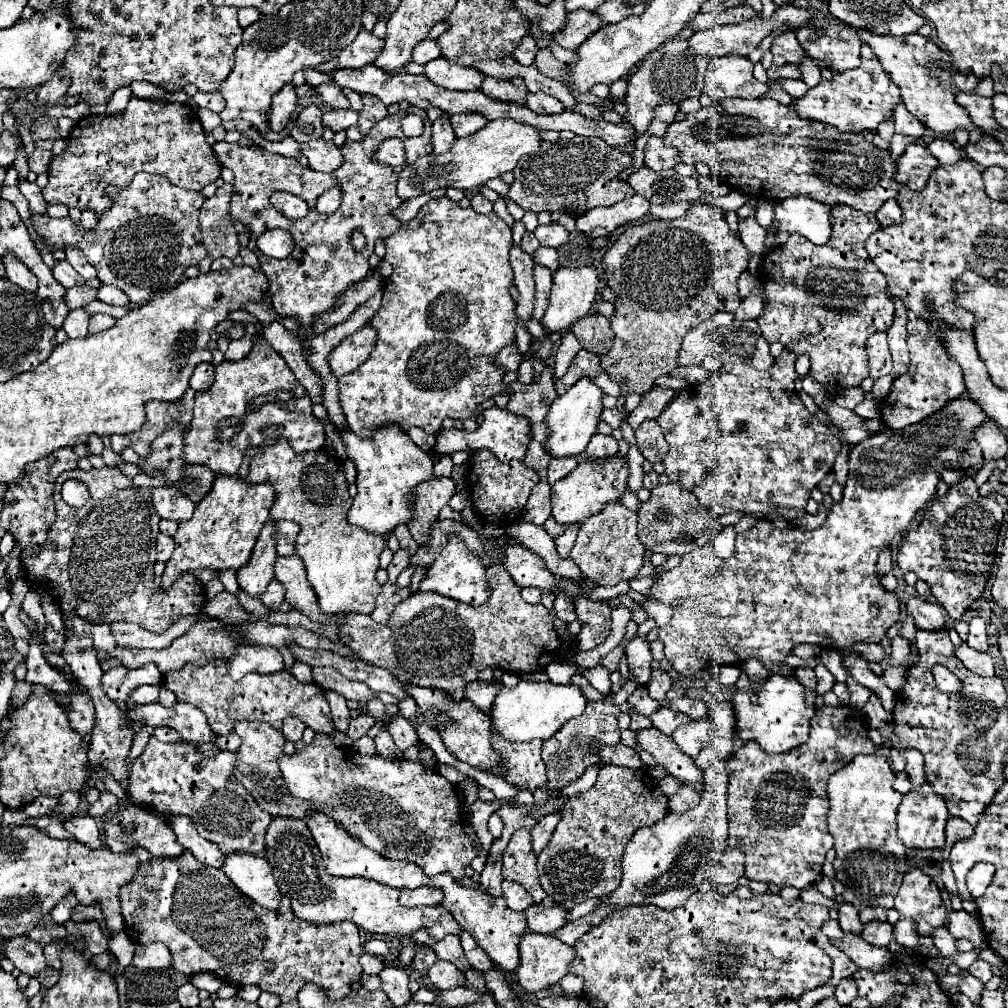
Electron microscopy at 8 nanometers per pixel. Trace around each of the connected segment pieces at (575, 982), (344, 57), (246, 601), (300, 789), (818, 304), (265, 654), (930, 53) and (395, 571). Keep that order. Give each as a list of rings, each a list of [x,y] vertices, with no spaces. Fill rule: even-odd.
[[[570,974],[570,976],[566,976],[566,980],[560,982],[560,986],[564,988],[566,996],[574,996],[574,994],[580,994],[580,988],[584,986],[584,980],[580,976]]]
[[[360,28],[354,42],[348,48],[344,48],[342,54],[338,56],[340,60],[338,68],[362,68],[364,64],[372,64],[382,54],[382,48],[384,48],[382,38],[378,38],[370,30]]]
[[[239,590],[236,594],[236,597],[238,598],[242,607],[246,611],[249,611],[248,613],[254,613],[263,617],[273,612],[270,609],[266,608],[259,598],[251,597],[243,590]]]
[[[316,736],[312,744],[296,750],[292,756],[280,754],[278,758],[286,786],[294,798],[308,800],[316,812],[332,818],[348,834],[356,836],[366,848],[378,852],[384,858],[398,858],[420,866],[426,876],[448,872],[456,882],[468,888],[480,888],[466,876],[466,868],[478,856],[480,850],[472,846],[472,840],[462,830],[462,816],[458,804],[456,786],[440,774],[428,774],[418,762],[412,760],[386,760],[378,754],[362,756],[352,748],[338,748],[328,736]]]
[[[832,206],[832,238],[828,244],[814,246],[792,234],[786,244],[776,246],[762,258],[764,312],[756,318],[760,334],[766,342],[782,342],[794,348],[796,354],[808,354],[812,362],[808,374],[830,392],[860,386],[868,378],[864,344],[874,332],[886,332],[894,318],[894,304],[886,296],[886,278],[874,268],[866,248],[856,242],[856,238],[868,238],[876,230],[880,230],[876,214],[864,214],[850,206]]]
[[[238,646],[236,654],[226,660],[230,668],[230,676],[234,680],[242,680],[250,672],[258,674],[276,674],[284,670],[284,660],[280,652],[272,646]]]
[[[858,30],[858,38],[872,48],[884,70],[890,74],[894,84],[900,88],[906,108],[936,134],[952,134],[958,128],[972,130],[974,124],[966,110],[954,100],[952,78],[956,74],[952,58],[934,40],[920,34],[906,36],[878,36],[868,30]]]
[[[398,550],[398,552],[394,554],[390,566],[388,566],[388,582],[396,584],[398,574],[408,566],[408,562],[410,562],[410,554],[408,554],[406,550]]]

